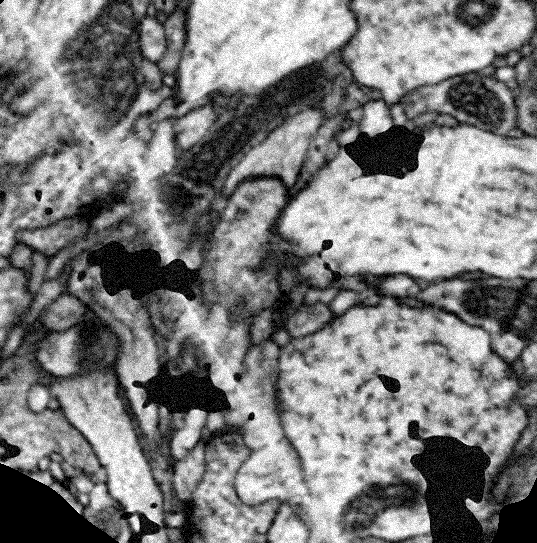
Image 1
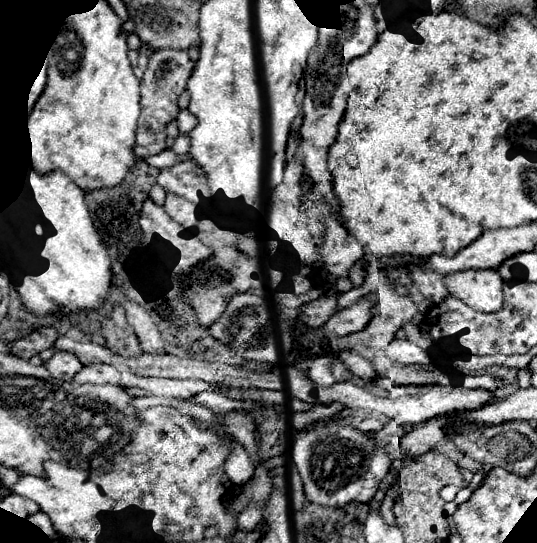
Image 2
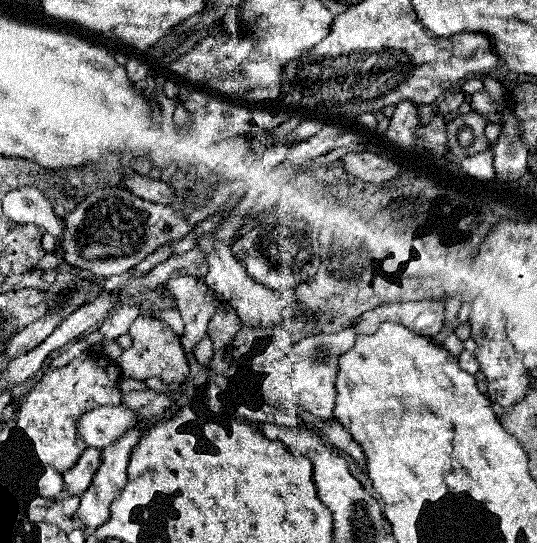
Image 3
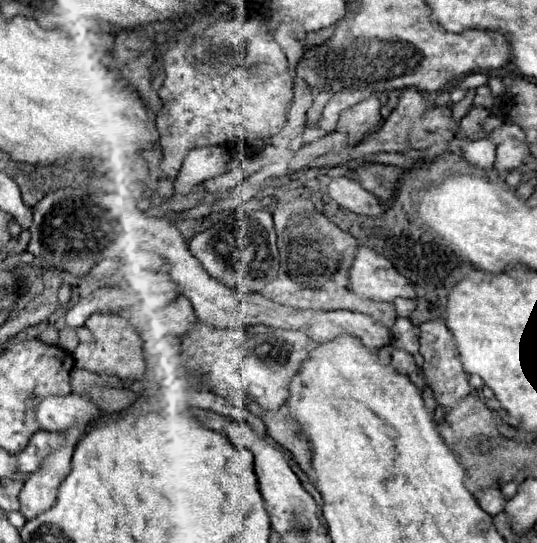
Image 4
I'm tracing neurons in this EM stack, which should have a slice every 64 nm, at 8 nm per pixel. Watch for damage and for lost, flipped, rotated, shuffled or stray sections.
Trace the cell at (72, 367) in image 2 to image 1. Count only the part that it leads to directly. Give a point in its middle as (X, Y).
(153, 35)

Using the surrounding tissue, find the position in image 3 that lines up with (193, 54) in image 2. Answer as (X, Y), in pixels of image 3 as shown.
(505, 418)

